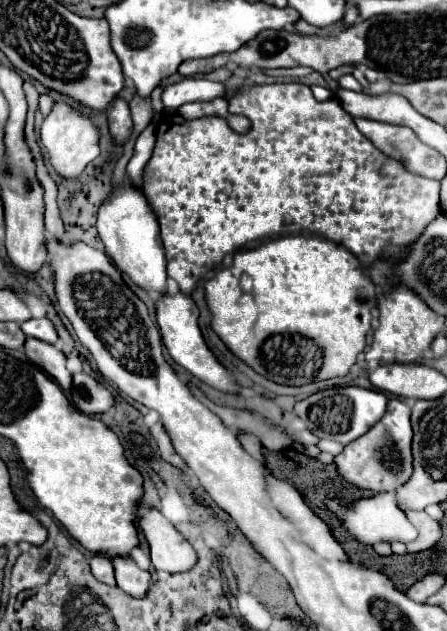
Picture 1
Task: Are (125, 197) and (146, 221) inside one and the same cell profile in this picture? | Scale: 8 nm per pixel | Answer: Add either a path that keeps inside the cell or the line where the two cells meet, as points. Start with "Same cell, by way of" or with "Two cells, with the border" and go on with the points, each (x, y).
Same cell, by way of (134, 215)

